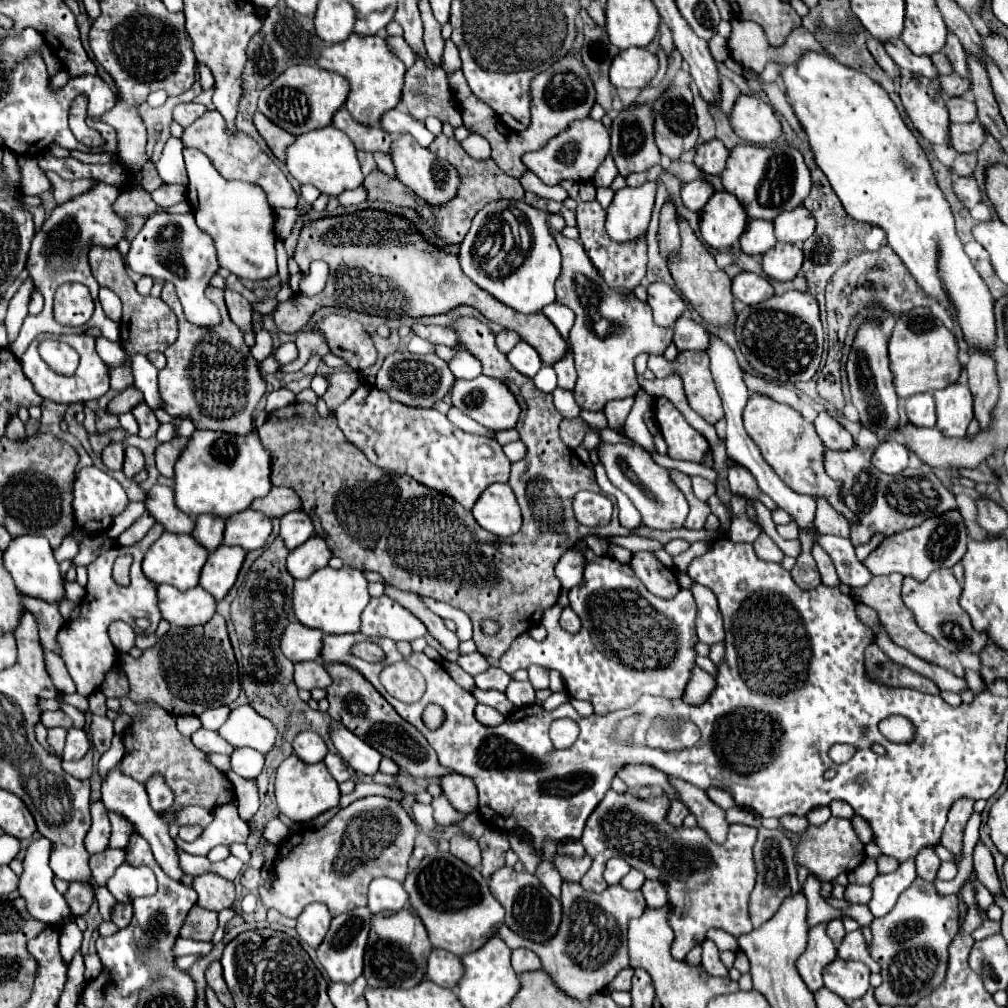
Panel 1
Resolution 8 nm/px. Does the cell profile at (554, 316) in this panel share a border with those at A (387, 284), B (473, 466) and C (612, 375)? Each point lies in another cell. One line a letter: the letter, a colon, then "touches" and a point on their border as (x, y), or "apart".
A: touches (554, 326)
B: apart
C: touches (574, 316)

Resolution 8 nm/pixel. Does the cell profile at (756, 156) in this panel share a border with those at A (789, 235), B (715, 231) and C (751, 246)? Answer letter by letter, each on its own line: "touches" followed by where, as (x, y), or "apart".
A: touches (786, 211)
B: touches (739, 202)
C: touches (761, 219)

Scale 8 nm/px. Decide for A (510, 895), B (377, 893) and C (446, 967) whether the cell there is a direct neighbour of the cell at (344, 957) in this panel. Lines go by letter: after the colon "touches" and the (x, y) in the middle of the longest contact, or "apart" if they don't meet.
A: apart
B: touches (369, 909)
C: apart

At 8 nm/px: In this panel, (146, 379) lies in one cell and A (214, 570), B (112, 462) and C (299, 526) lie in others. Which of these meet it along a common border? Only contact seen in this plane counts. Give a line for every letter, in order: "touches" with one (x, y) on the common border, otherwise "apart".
A: apart
B: apart
C: apart

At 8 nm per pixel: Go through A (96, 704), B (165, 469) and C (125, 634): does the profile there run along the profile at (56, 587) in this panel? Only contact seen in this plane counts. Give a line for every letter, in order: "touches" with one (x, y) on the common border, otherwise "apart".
A: apart
B: apart
C: apart

